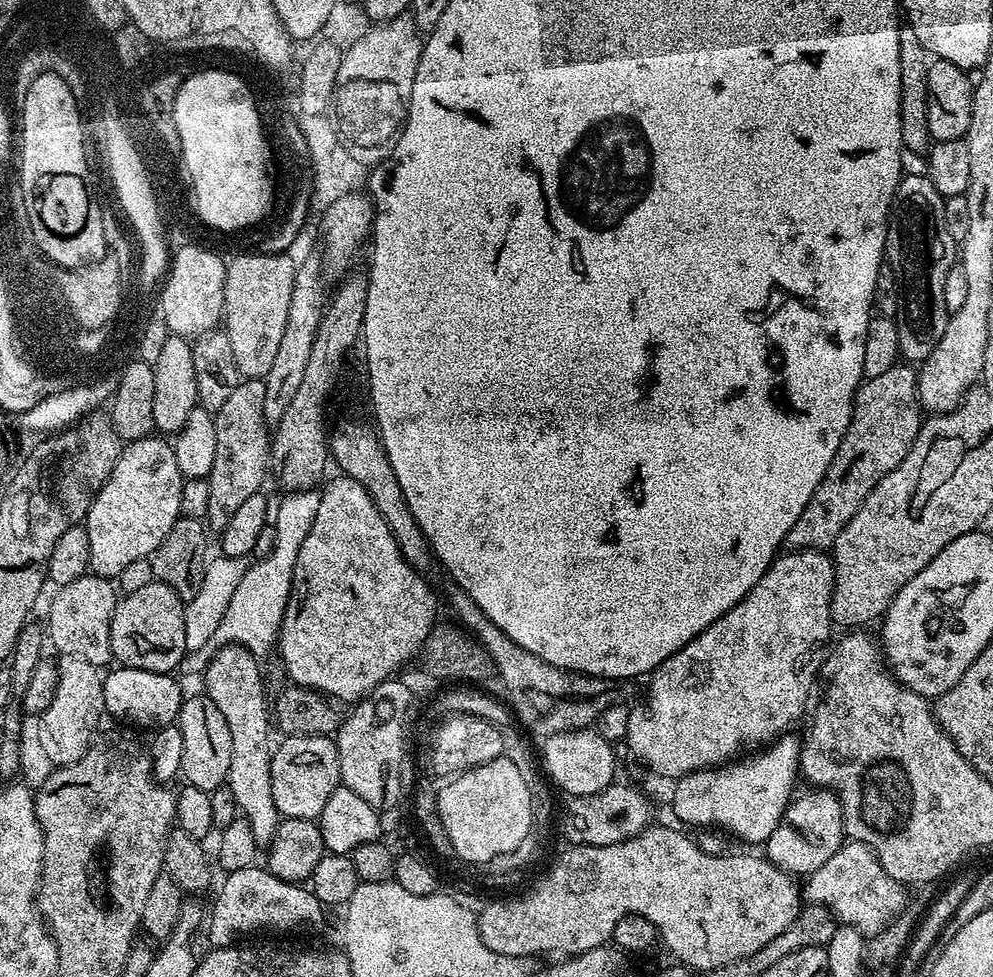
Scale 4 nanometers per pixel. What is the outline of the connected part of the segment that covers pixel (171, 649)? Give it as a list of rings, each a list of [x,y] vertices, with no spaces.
[[[153,582],[142,590],[121,595],[110,622],[112,659],[117,665],[138,670],[175,673],[175,668],[189,655],[186,646],[185,601],[170,586]]]

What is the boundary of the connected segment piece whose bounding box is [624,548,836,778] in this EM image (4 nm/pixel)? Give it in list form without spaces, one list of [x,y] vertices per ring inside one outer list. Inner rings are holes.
[[[805,548],[803,550],[788,550],[783,554],[777,555],[776,559],[773,560],[772,564],[766,570],[766,574],[762,574],[762,578],[757,584],[752,587],[750,594],[746,594],[746,598],[742,598],[742,602],[738,602],[734,607],[729,610],[726,614],[722,614],[722,618],[715,620],[712,625],[706,630],[702,630],[702,634],[698,634],[694,639],[690,641],[686,646],[682,646],[682,650],[678,650],[670,658],[666,658],[666,662],[662,662],[659,666],[656,667],[655,672],[651,673],[650,679],[647,681],[648,684],[648,697],[641,702],[640,705],[635,705],[632,708],[632,713],[630,714],[630,726],[626,726],[626,734],[624,735],[624,740],[628,748],[641,760],[644,764],[649,764],[656,772],[661,772],[664,776],[672,776],[671,778],[679,778],[682,776],[689,776],[691,772],[697,772],[703,768],[718,768],[722,764],[727,764],[739,757],[741,753],[745,750],[743,748],[748,748],[751,744],[756,744],[755,746],[764,746],[769,742],[785,735],[789,730],[792,730],[792,727],[800,720],[800,715],[804,712],[804,707],[808,704],[808,695],[812,692],[812,683],[816,680],[816,675],[821,675],[822,669],[824,667],[824,661],[826,659],[826,653],[830,648],[830,641],[833,639],[832,632],[834,633],[834,625],[832,622],[832,615],[830,614],[830,602],[832,601],[832,592],[836,589],[836,565],[832,562],[832,557],[827,551],[817,550],[814,548]]]

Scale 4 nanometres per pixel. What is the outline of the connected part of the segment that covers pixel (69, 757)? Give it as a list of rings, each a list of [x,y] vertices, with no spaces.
[[[69,659],[60,668],[58,686],[50,706],[40,717],[41,728],[47,743],[49,756],[58,766],[73,764],[81,760],[92,741],[100,718],[105,713],[105,693],[101,671],[85,660]]]

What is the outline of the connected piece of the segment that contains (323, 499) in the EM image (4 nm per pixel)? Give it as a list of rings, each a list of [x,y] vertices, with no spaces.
[[[343,474],[337,475],[337,480],[332,480],[323,485],[320,492],[320,505],[318,514],[314,514],[314,522],[310,526],[310,534],[306,534],[306,542],[302,542],[302,550],[298,552],[298,562],[294,566],[294,578],[292,579],[292,591],[294,593],[294,604],[300,609],[295,612],[295,607],[288,607],[284,611],[284,621],[280,627],[280,638],[278,641],[278,652],[284,659],[284,668],[288,671],[288,676],[293,685],[300,685],[306,688],[312,688],[316,692],[321,692],[324,696],[333,701],[345,700],[348,706],[355,705],[364,699],[368,693],[375,690],[384,680],[391,680],[404,668],[406,664],[418,652],[420,652],[427,636],[438,623],[436,617],[436,596],[432,593],[432,588],[427,584],[425,577],[414,571],[406,562],[402,550],[398,548],[398,542],[386,524],[386,518],[378,510],[370,498],[370,494],[354,478]]]

